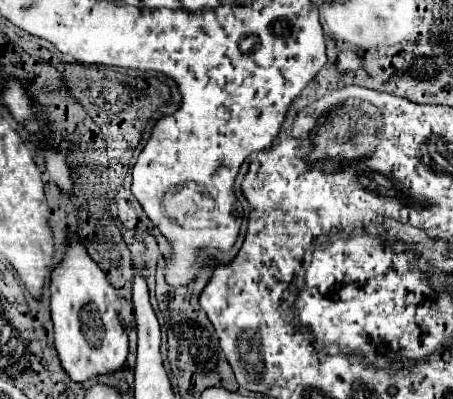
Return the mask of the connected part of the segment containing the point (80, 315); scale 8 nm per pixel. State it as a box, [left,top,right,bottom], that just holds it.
[51,233,129,383]

